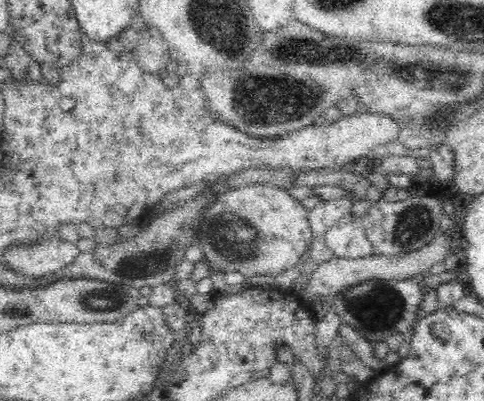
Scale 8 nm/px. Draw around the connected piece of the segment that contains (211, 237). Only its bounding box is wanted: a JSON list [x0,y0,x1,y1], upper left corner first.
[196,184,312,277]

